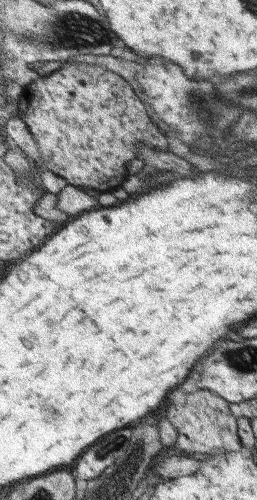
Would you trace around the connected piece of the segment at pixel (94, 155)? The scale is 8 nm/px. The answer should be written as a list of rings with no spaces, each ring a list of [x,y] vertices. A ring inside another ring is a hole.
[[[67,63],[65,68],[40,76],[25,86],[19,97],[18,112],[34,137],[45,168],[64,178],[71,186],[111,192],[122,188],[128,178],[128,162],[138,157],[138,146],[154,146],[162,152],[170,150],[168,138],[158,129],[147,110],[147,105],[138,96],[126,79],[96,64]]]

